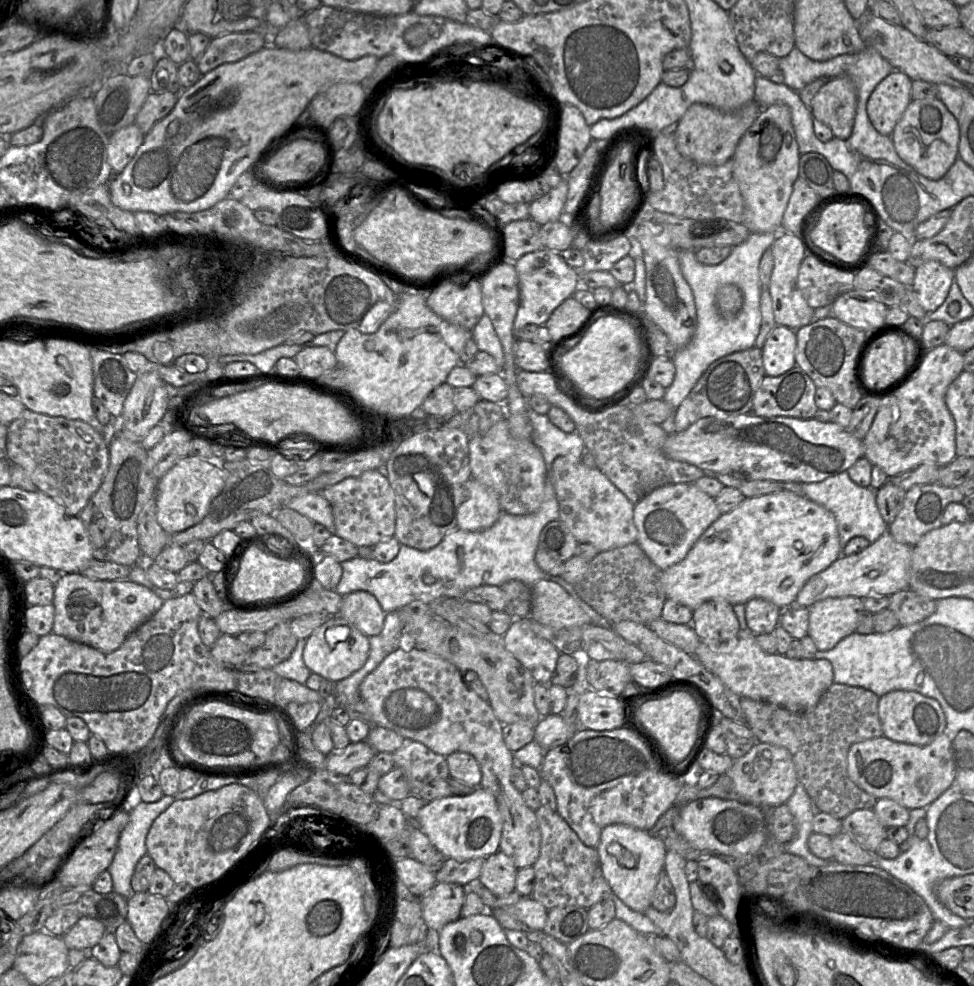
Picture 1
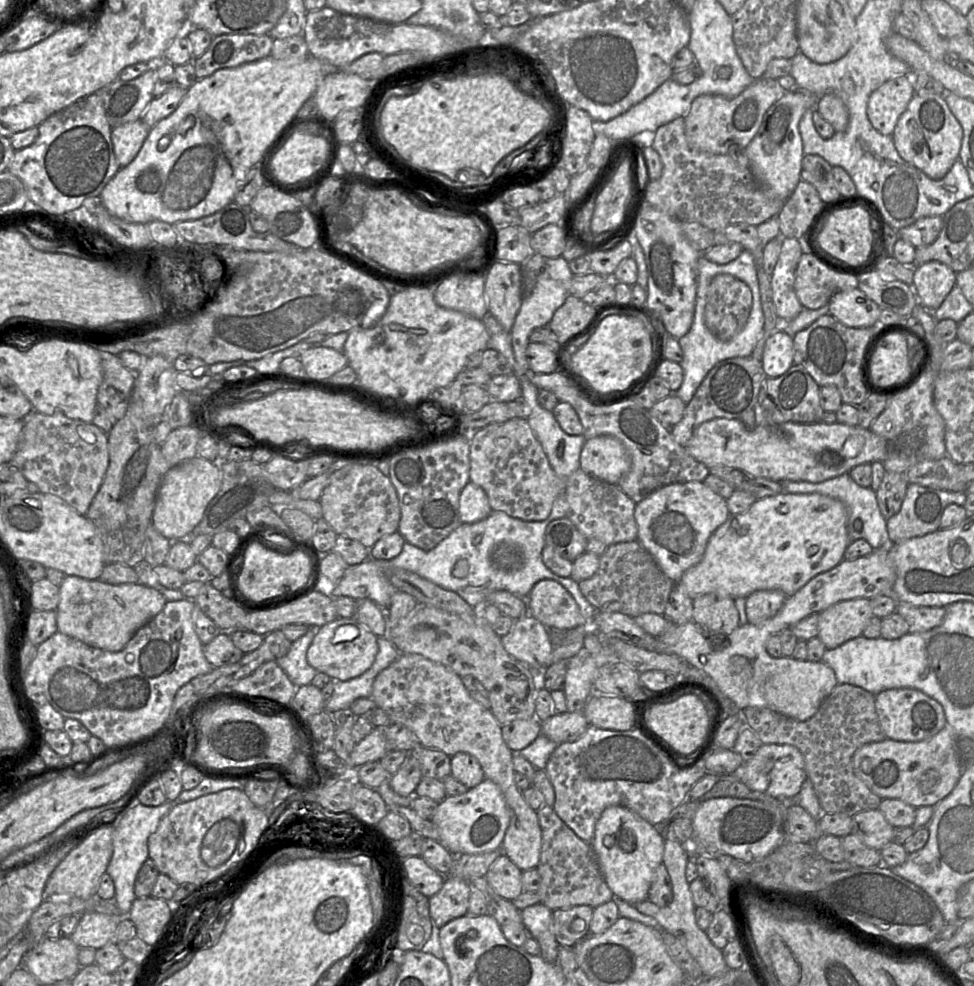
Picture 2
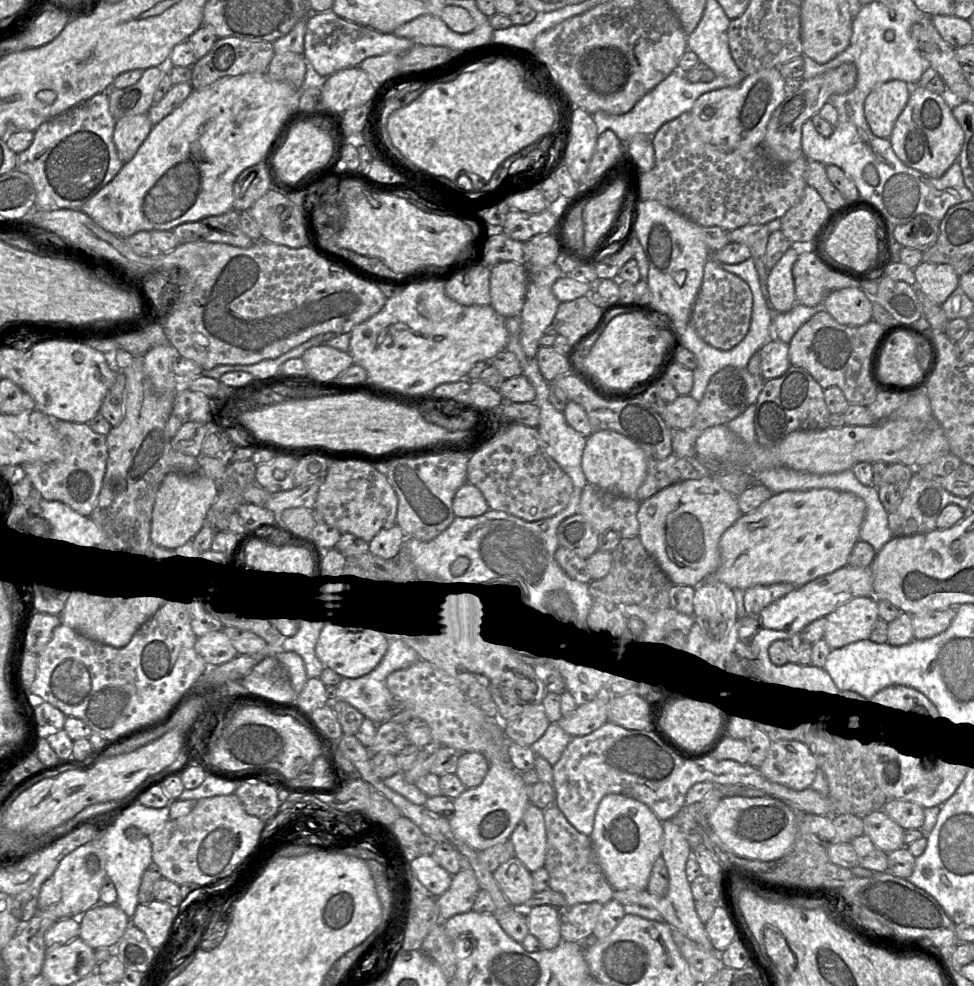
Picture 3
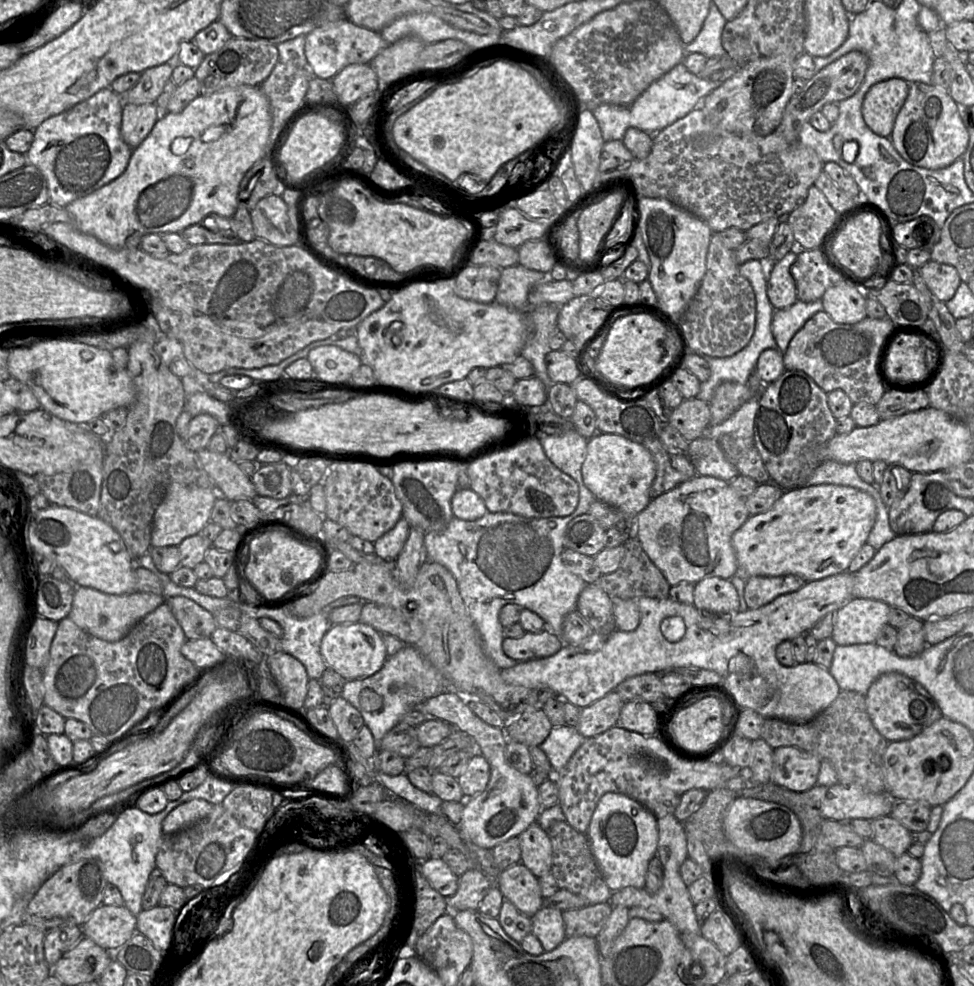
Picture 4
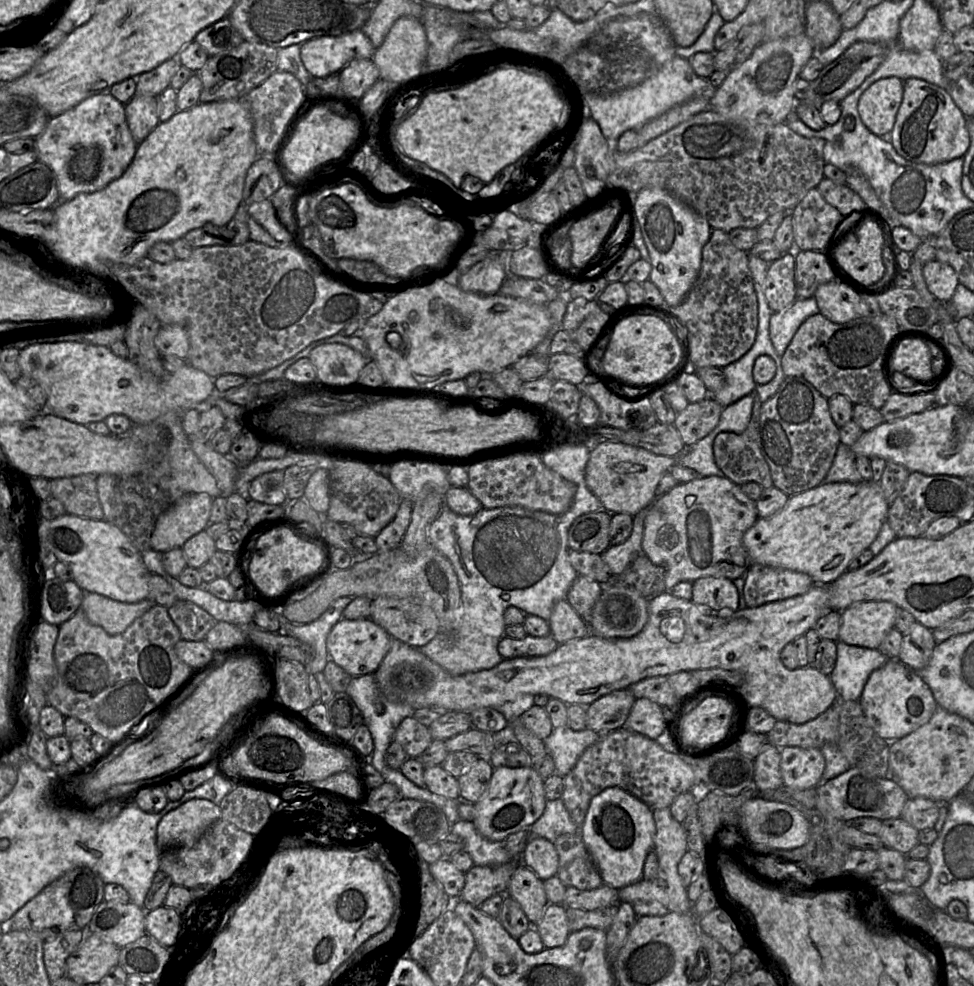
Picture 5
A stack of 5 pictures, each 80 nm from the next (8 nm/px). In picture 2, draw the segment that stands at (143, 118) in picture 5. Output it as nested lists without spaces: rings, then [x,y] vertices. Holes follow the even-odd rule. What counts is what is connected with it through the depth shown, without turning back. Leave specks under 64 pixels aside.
[[[137,119],[112,129],[113,150],[120,168],[127,166],[136,157],[150,128],[141,119]]]

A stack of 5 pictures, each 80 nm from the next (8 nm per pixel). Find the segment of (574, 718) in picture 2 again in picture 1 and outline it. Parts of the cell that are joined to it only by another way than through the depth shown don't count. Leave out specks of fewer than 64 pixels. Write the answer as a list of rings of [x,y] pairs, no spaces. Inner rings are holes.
[[[560,714],[542,717],[534,727],[534,740],[545,750],[567,742],[578,730],[578,724],[568,724]]]

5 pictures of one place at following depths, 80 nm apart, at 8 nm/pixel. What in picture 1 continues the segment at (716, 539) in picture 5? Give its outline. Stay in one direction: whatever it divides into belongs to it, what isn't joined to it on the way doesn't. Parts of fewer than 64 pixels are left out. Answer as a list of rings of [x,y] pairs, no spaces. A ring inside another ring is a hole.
[[[694,483],[661,486],[634,506],[637,543],[657,567],[665,570],[683,560],[697,539],[720,515],[714,498]]]

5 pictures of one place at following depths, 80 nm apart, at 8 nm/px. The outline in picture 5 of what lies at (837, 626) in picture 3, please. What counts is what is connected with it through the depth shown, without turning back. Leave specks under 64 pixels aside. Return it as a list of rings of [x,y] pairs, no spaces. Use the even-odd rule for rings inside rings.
[[[864,601],[856,603],[841,612],[841,626],[838,641],[848,645],[878,649],[889,631],[895,628],[898,607],[888,601]]]

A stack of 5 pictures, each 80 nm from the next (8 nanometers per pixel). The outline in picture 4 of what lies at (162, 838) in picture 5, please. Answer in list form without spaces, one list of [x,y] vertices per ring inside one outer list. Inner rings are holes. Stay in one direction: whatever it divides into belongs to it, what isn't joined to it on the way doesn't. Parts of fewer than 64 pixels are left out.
[[[192,799],[174,808],[162,821],[163,835],[176,833],[205,818],[214,805],[204,799]]]

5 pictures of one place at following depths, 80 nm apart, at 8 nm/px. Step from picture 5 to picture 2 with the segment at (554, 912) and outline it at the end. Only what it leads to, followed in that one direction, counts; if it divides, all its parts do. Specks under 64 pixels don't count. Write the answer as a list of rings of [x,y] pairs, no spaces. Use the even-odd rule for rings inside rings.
[[[537,903],[522,909],[521,917],[528,937],[539,943],[541,955],[557,962],[560,944],[552,932],[552,910],[543,903]]]

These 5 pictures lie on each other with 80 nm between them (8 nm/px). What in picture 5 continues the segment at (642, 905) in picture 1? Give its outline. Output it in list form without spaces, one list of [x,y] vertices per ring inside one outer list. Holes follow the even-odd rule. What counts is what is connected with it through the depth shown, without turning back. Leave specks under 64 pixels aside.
[[[608,787],[595,795],[580,827],[603,882],[617,890],[643,879],[645,859],[654,847],[655,829],[652,809],[620,787]]]

